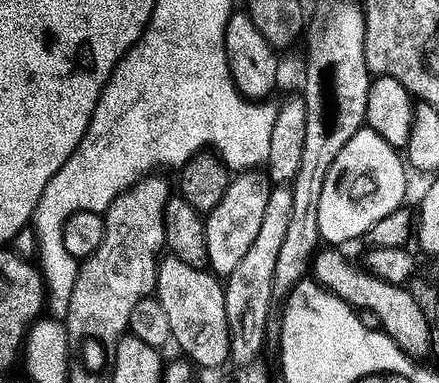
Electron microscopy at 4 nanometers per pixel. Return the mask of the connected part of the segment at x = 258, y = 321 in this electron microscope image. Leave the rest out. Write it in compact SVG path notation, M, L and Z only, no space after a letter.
M276 186L269 191L266 202L266 215L262 217L262 230L258 230L258 239L250 246L250 254L242 258L242 266L227 277L224 293L226 294L226 312L232 335L231 363L236 366L254 364L261 359L260 351L266 348L268 319L274 313L272 287L278 265L278 256L282 253L286 233L289 232L293 217L293 189L288 186Z

